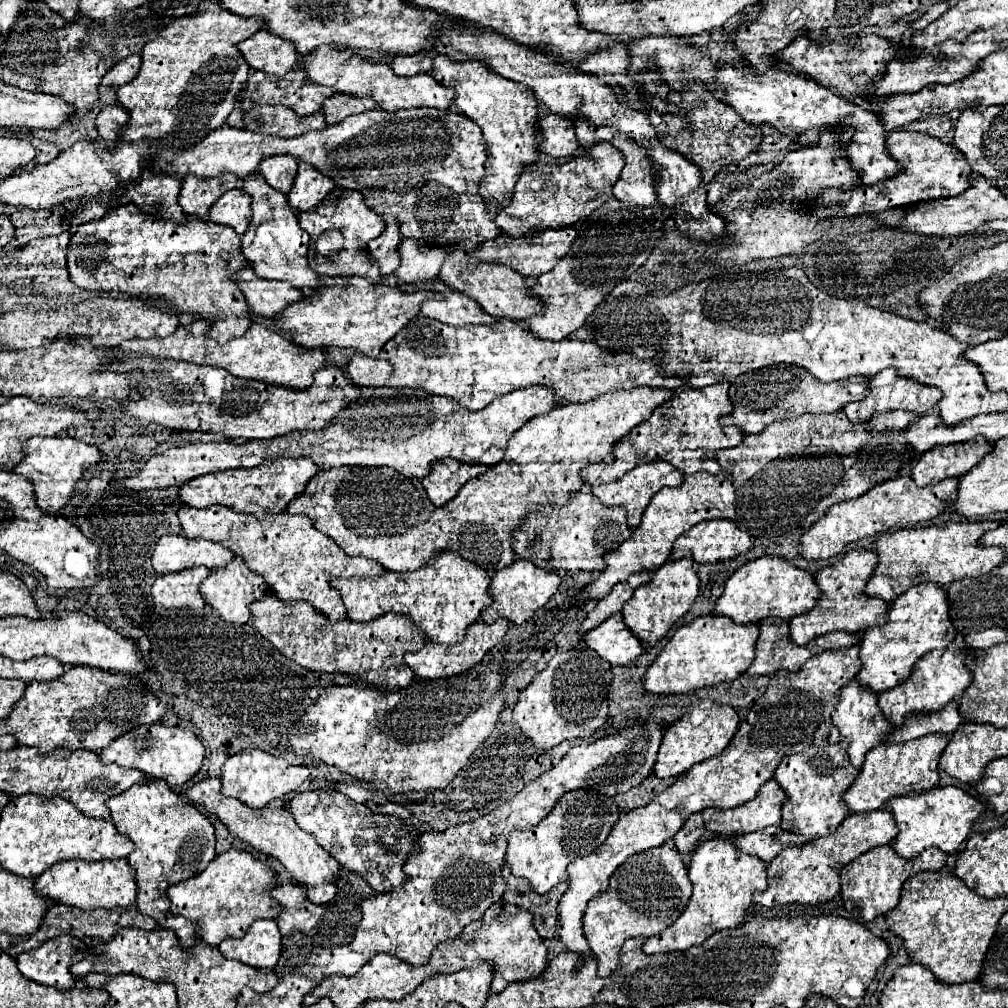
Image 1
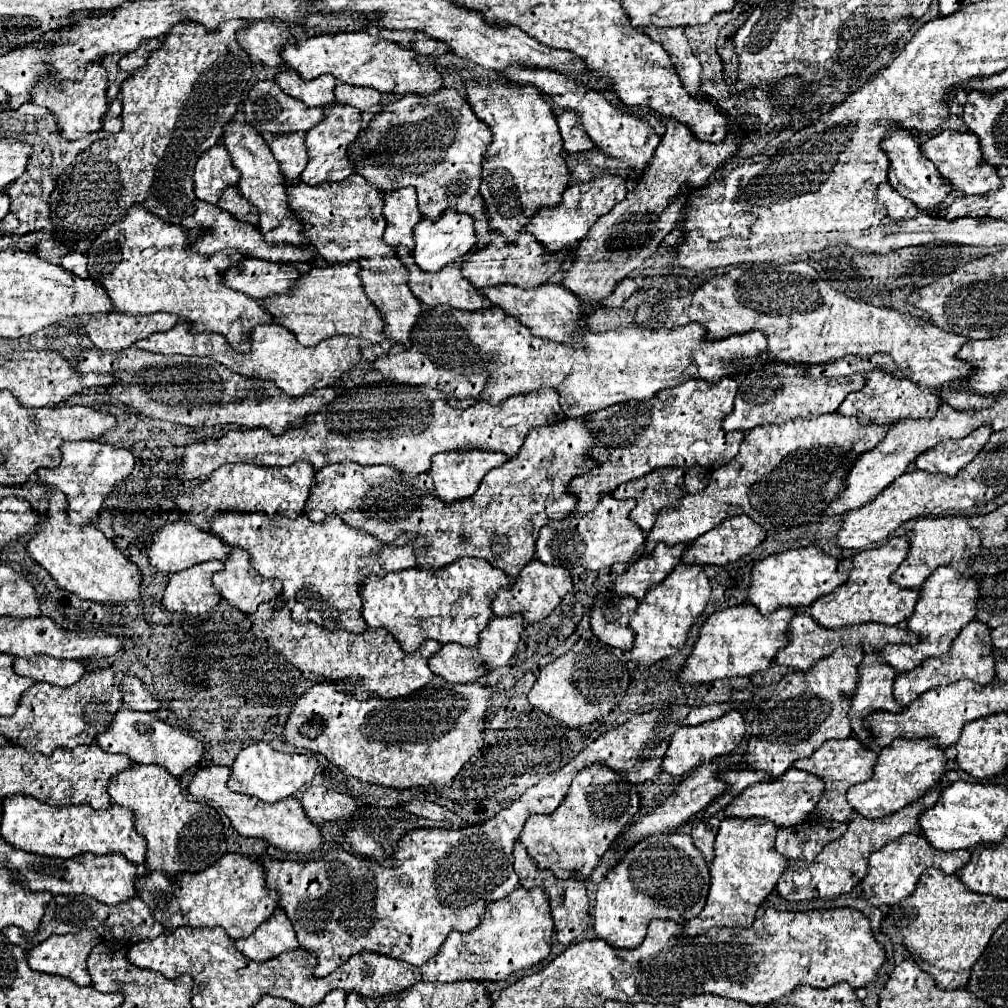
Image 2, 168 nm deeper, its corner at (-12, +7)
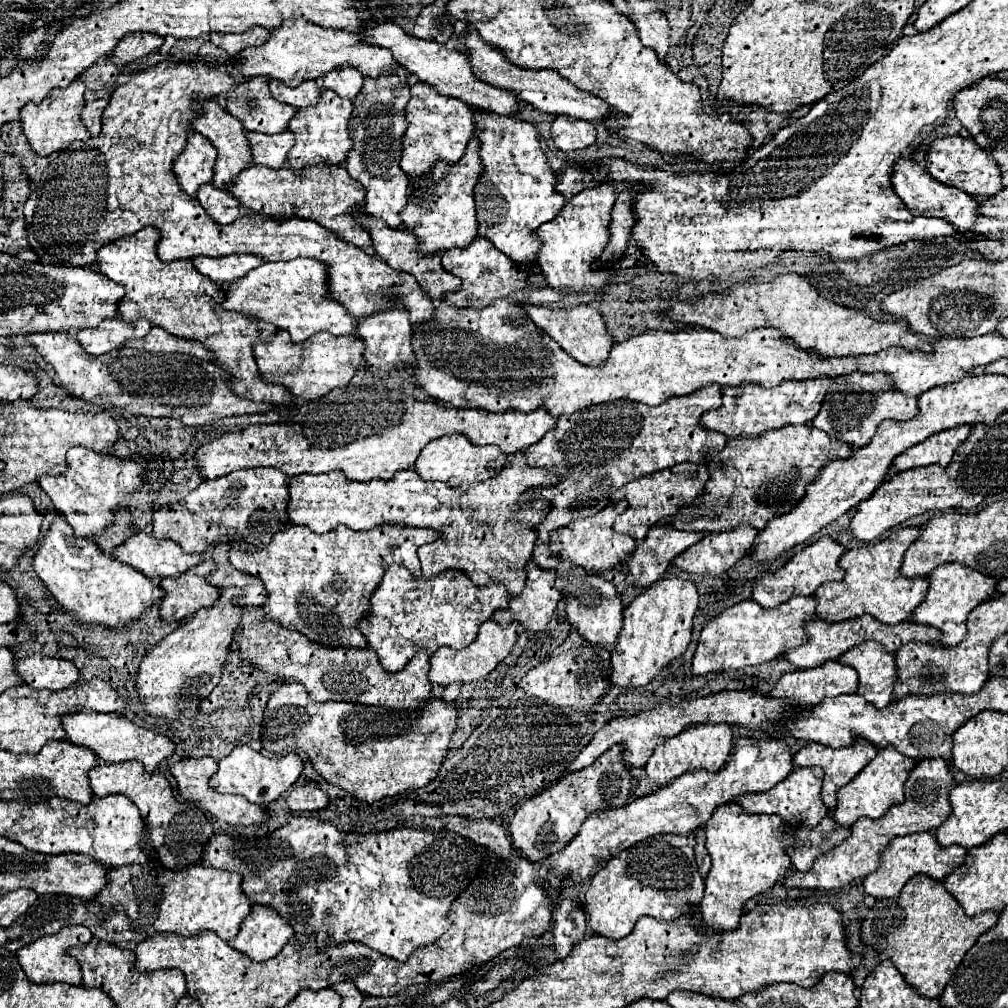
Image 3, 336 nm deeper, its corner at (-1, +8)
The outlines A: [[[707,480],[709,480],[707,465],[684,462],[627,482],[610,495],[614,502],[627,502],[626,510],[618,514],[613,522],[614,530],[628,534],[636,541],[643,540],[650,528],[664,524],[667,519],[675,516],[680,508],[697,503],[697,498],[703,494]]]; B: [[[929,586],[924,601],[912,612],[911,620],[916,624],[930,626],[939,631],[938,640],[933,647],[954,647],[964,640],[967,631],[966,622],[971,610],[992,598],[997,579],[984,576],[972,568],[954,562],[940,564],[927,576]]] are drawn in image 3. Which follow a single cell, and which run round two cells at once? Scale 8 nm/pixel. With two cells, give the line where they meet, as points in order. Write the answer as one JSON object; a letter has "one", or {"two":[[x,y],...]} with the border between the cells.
{"A":"one","B":"one"}

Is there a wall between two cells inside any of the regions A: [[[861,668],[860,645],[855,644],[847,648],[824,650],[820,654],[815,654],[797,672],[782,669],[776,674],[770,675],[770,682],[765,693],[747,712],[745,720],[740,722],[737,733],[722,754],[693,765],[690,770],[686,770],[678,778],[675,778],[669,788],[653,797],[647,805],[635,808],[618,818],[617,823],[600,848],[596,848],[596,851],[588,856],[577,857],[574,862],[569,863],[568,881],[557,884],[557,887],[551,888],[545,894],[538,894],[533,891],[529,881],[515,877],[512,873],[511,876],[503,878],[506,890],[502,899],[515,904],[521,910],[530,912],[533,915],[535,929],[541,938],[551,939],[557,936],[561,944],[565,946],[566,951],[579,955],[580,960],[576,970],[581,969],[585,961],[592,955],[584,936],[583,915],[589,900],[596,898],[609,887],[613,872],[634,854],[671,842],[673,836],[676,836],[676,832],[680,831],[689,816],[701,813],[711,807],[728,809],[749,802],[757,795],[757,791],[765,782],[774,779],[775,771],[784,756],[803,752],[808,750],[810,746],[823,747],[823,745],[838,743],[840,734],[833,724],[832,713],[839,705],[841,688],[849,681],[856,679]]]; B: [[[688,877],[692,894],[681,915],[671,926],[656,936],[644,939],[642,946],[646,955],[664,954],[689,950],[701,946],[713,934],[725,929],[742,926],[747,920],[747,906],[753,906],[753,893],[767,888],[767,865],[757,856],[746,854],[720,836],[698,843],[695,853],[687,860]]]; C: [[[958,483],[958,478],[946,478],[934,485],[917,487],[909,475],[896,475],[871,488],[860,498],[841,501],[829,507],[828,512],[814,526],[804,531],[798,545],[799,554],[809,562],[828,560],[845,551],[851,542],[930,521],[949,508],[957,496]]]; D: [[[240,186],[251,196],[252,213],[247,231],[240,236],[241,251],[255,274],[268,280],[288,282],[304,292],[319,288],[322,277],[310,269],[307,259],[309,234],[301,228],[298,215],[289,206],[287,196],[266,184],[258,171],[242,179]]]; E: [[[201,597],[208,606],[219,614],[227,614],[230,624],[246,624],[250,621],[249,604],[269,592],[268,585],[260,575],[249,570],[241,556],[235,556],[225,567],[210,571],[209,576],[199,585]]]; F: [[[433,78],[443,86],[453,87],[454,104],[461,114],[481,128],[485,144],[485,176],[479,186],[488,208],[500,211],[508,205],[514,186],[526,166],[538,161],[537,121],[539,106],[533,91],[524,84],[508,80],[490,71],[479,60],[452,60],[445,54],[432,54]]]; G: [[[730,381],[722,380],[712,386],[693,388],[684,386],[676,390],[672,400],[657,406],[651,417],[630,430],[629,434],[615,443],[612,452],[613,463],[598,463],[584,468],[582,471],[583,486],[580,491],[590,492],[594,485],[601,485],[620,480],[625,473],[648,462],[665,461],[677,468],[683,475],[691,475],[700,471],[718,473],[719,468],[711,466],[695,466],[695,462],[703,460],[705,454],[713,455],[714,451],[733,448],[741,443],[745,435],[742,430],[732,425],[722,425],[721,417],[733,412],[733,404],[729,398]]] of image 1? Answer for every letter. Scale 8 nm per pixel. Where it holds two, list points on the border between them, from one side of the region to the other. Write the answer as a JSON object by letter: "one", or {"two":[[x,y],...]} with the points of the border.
{"A":{"two":[[568,881],[566,889],[557,902],[557,935]]},"B":"one","C":"one","D":"one","E":"one","F":"one","G":"one"}

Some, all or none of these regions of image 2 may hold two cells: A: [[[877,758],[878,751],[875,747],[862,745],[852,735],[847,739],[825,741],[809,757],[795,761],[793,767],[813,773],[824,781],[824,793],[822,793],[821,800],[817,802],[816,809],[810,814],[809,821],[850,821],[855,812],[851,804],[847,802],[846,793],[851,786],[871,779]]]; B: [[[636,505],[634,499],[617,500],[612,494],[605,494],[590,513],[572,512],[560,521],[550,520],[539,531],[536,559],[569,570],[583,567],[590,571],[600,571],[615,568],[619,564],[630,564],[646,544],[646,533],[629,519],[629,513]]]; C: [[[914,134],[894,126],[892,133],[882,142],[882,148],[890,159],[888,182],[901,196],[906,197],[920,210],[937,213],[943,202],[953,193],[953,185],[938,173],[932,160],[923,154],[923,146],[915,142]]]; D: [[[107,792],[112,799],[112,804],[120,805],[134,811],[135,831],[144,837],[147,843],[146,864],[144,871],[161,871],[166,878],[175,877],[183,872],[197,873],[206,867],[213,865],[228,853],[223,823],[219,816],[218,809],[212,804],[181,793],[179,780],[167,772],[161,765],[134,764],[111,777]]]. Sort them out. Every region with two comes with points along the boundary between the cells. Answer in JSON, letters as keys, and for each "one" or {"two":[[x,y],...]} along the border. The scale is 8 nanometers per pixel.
{"A":"one","B":"one","C":"one","D":"one"}

